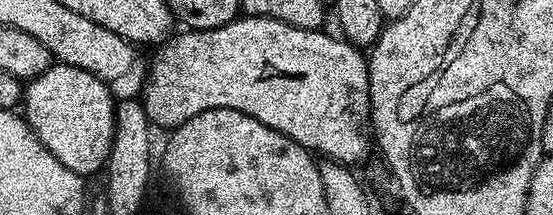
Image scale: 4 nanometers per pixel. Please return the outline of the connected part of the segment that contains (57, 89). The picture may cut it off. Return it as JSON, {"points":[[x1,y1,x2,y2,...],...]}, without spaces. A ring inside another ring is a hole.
{"points":[[53,63,39,77,30,78,21,102,22,108,27,108,25,120,41,139,41,143,69,171,80,175,95,173,106,166,115,143,115,106,116,98,111,98,112,86,102,77,93,75,81,67,73,67,62,63]]}

